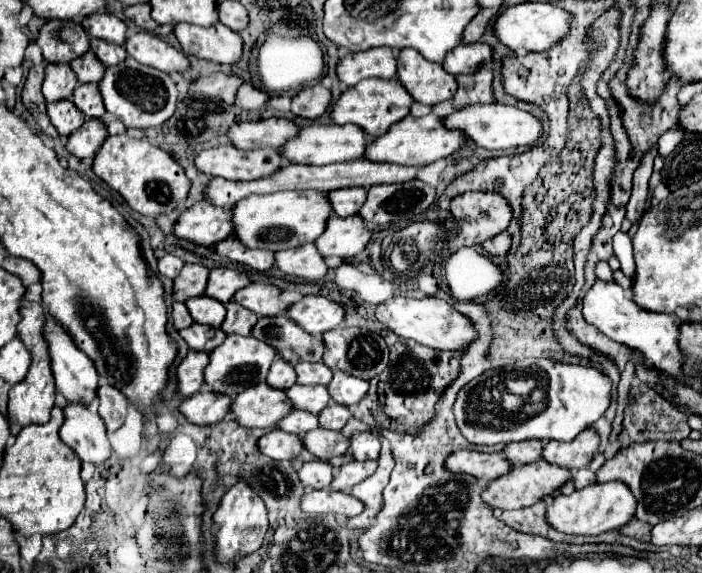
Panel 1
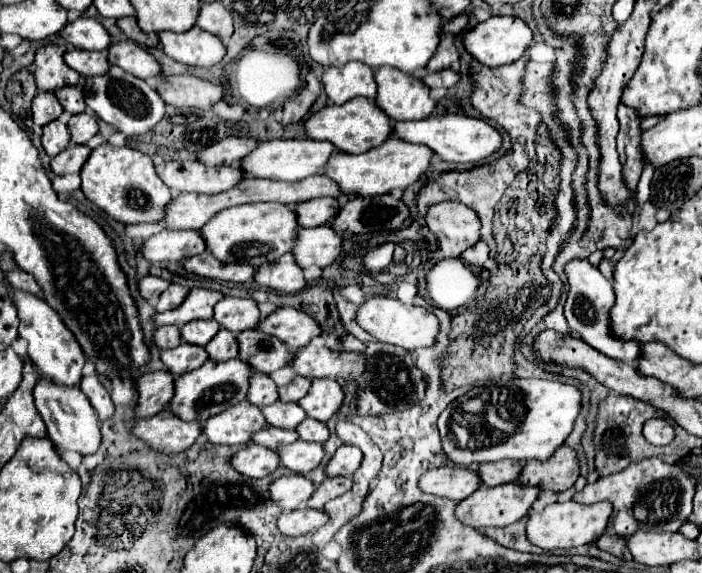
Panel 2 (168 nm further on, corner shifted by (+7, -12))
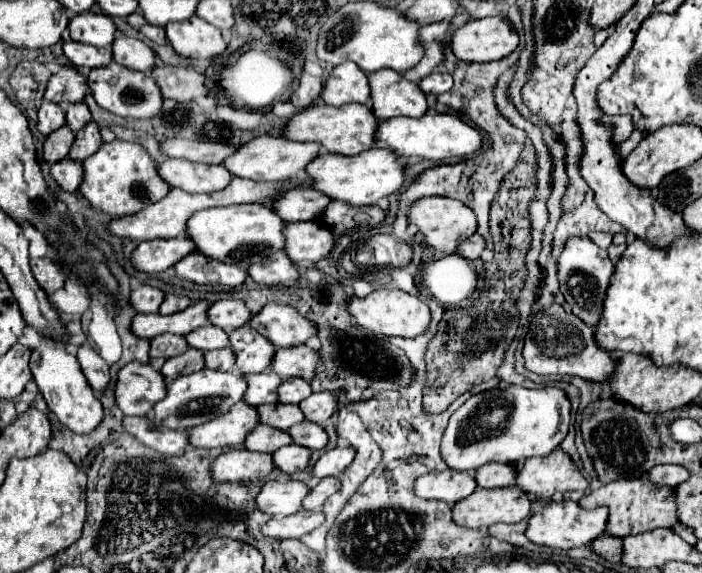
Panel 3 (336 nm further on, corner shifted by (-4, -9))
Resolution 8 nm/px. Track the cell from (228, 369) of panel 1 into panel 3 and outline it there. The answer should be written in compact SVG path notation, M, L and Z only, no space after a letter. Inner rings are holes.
M201 369L191 375L177 377L175 381L167 383L167 397L153 407L153 421L155 425L167 429L191 429L213 417L227 413L235 403L243 399L247 391L247 381L239 371L215 371L215 369Z

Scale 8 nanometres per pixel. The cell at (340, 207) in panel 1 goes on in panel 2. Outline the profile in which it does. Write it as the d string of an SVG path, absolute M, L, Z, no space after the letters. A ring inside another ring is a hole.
M320 196L316 200L306 200L304 204L296 204L294 212L296 212L296 220L300 220L300 226L304 228L324 226L330 224L330 220L340 212L340 202L338 198Z

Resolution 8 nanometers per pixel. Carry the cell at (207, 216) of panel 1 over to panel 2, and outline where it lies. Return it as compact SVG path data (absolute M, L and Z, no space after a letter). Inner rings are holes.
M162 230L140 248L142 256L150 262L182 262L204 250L204 240L194 230Z

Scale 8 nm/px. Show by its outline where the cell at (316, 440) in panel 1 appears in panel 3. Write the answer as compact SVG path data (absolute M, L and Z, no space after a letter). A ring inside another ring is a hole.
M297 443L287 445L287 447L273 453L275 467L283 469L289 475L293 475L297 471L303 471L309 465L309 459L311 459L311 449L307 449L303 445L297 445Z

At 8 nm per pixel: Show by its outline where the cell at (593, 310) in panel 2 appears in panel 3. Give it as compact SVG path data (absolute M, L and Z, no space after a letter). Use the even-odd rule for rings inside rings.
M571 237L565 251L559 257L559 283L569 303L573 315L577 315L585 325L595 327L603 315L603 301L607 297L607 287L611 283L615 265L609 261L607 251L599 249L589 237Z

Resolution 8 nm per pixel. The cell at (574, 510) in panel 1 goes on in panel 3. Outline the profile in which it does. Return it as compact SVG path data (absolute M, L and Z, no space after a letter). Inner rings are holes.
M563 499L559 503L553 501L553 503L545 505L543 511L531 515L525 535L533 543L539 543L539 545L547 545L547 547L553 547L553 549L573 549L573 547L589 545L593 539L597 539L601 533L605 533L607 519L609 519L607 507L597 507L593 511L585 511L575 501Z

